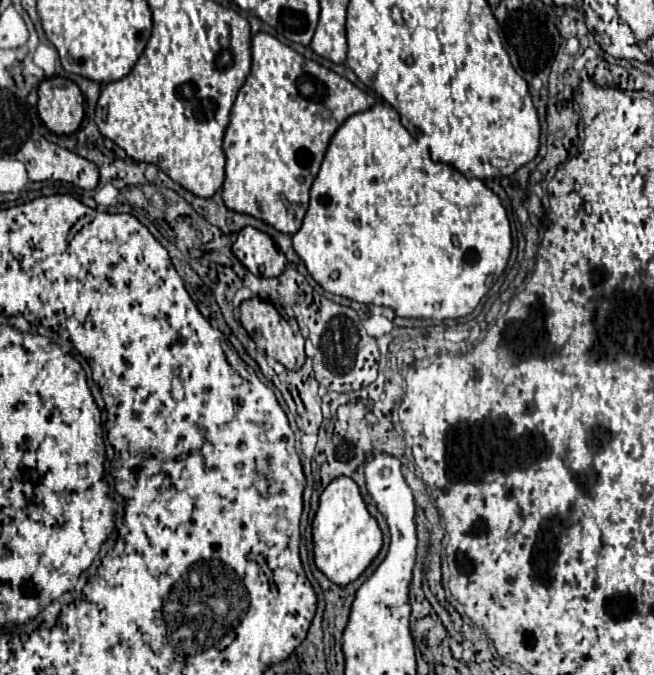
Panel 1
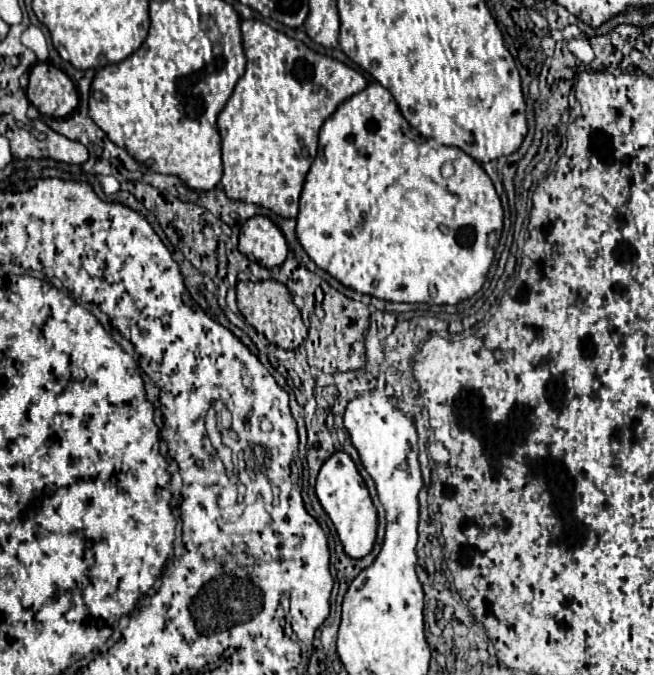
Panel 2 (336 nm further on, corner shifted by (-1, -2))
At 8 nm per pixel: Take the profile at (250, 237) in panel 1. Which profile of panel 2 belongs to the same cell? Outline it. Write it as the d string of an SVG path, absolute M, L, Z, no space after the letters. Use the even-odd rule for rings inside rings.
M251 217L239 233L239 251L261 267L273 269L281 265L289 253L287 241L269 217Z

